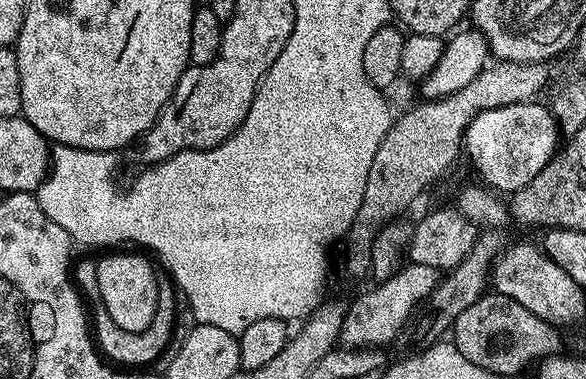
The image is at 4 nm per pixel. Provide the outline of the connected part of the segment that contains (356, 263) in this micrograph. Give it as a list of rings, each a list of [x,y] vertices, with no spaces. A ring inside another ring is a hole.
[[[497,61],[480,71],[475,81],[459,89],[459,93],[451,93],[442,99],[425,99],[418,107],[394,118],[371,160],[371,173],[367,173],[359,213],[355,213],[355,221],[351,221],[339,247],[341,267],[347,274],[361,275],[369,271],[371,249],[378,232],[388,221],[400,216],[397,215],[400,211],[407,210],[456,161],[457,154],[462,154],[470,121],[487,109],[536,100],[540,96],[537,94],[541,90],[544,92],[550,82],[547,68],[545,63]]]

